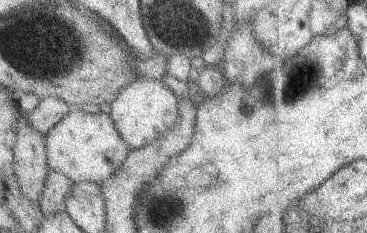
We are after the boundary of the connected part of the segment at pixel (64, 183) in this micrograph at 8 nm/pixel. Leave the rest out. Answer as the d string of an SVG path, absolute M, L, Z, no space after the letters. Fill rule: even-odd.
M48 169L44 188L40 191L40 198L38 199L38 205L43 216L52 216L64 211L64 199L72 184L72 181L64 175Z

